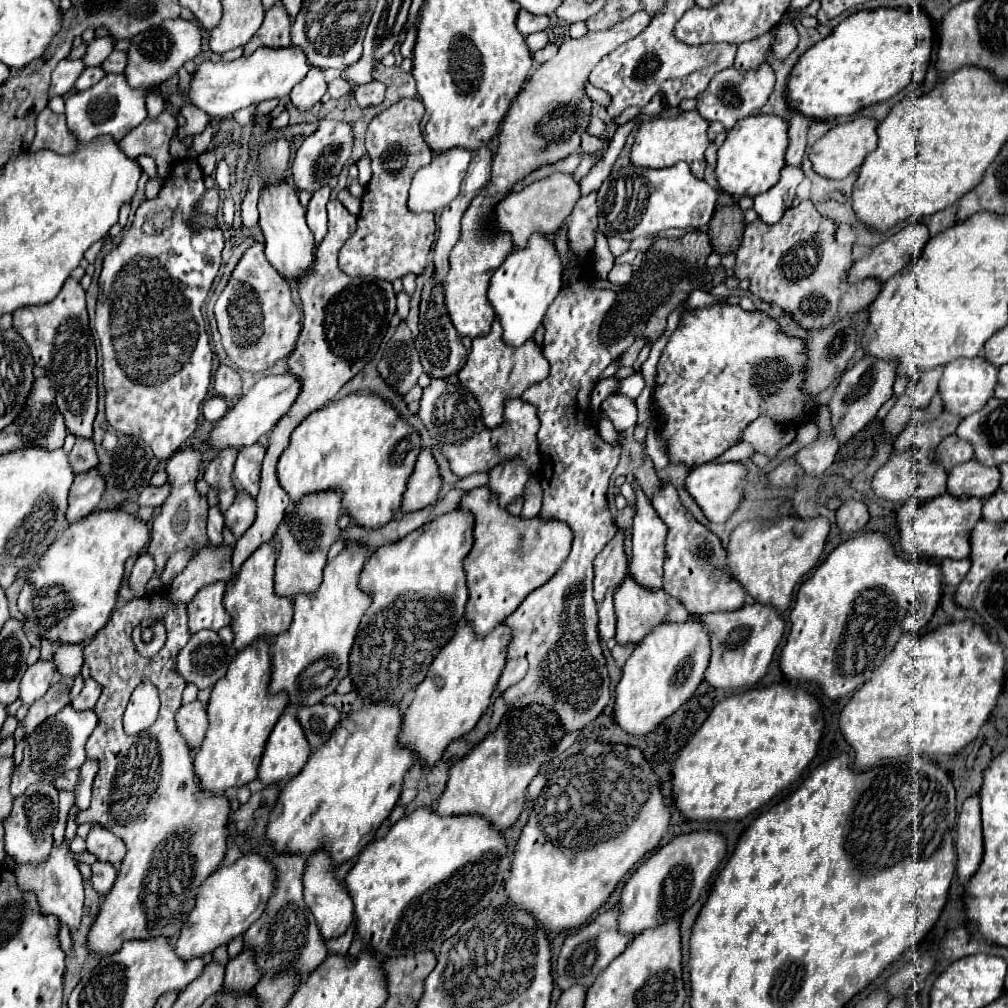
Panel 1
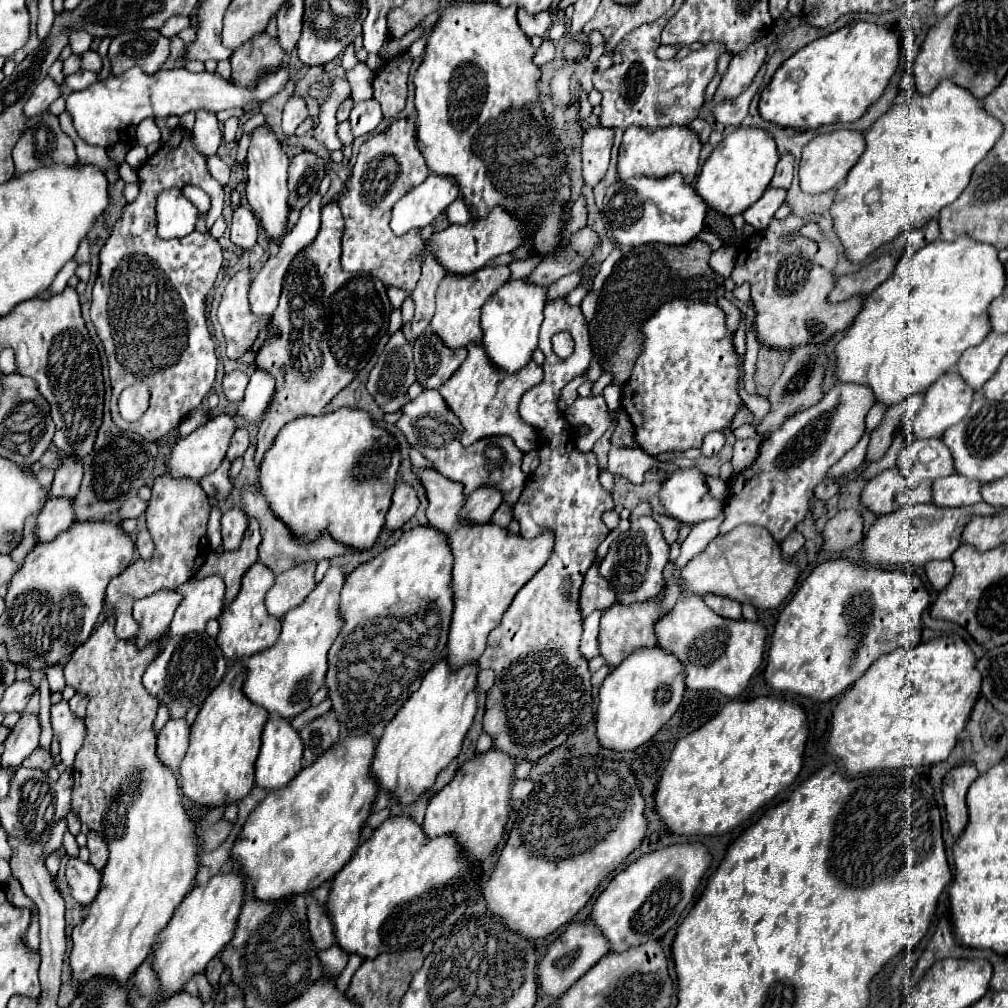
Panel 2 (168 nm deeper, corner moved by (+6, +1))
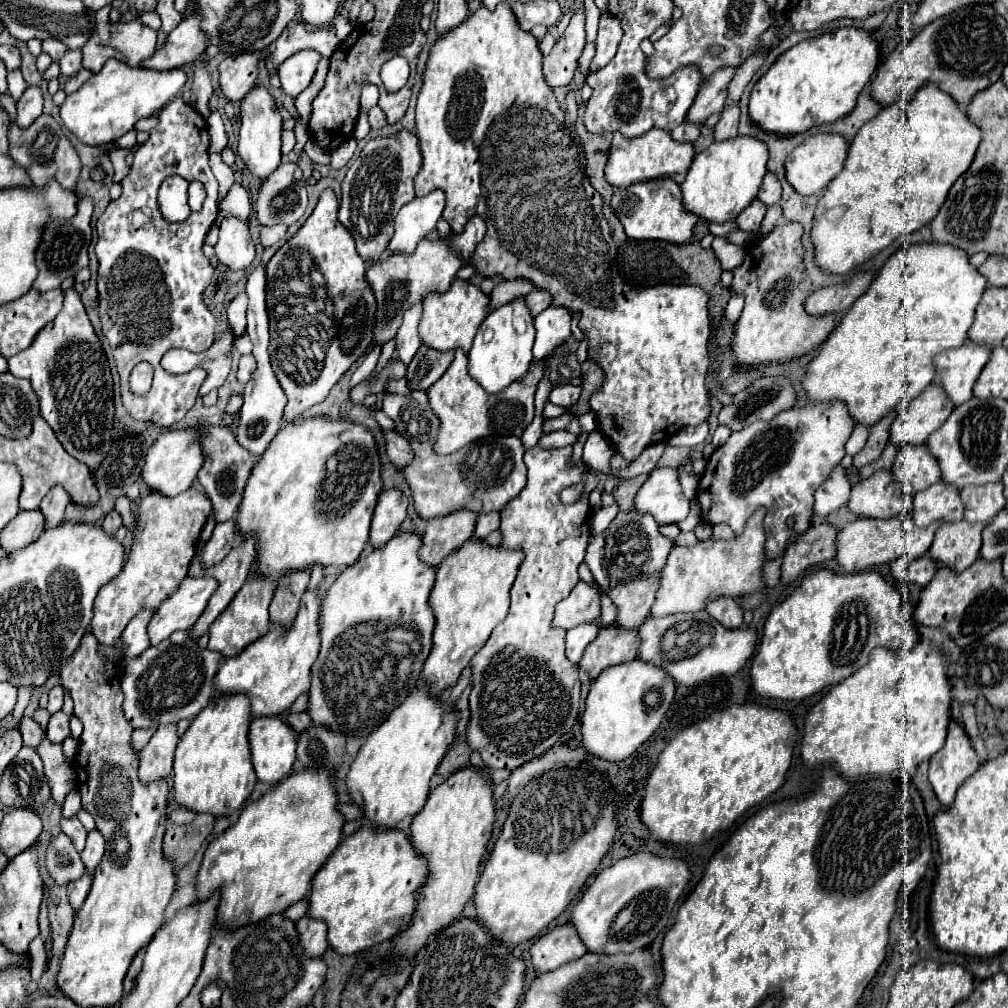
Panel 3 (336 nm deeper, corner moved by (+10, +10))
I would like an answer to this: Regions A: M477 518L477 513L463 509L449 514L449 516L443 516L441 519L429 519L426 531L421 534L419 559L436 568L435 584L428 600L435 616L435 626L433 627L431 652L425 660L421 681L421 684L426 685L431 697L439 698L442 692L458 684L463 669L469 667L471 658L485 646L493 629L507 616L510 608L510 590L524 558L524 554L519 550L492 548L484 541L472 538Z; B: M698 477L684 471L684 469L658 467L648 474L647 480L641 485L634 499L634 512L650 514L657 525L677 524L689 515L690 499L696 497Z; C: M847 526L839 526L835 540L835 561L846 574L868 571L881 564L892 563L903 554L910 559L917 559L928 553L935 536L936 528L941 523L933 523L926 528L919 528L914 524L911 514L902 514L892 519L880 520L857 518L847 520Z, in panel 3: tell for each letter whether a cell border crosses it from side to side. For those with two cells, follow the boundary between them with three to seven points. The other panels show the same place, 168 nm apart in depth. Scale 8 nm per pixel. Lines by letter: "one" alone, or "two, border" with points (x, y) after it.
A: two, border (471, 538), (467, 539), (455, 551), (450, 553), (436, 569)
B: two, border (676, 468), (680, 489), (689, 500)
C: one

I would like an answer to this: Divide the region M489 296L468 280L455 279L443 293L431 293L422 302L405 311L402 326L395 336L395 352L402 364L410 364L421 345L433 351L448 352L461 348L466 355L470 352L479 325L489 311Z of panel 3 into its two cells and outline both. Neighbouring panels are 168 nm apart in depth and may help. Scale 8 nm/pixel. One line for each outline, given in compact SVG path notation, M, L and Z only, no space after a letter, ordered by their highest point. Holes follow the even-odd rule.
M455 279L449 289L443 293L431 293L422 301L421 321L418 324L418 336L421 344L433 351L448 352L461 348L466 355L470 352L479 325L483 323L489 311L489 296L468 280Z
M422 302L405 311L402 326L395 336L395 352L402 364L410 364L416 356L417 349L422 345L418 336L418 324L421 321Z

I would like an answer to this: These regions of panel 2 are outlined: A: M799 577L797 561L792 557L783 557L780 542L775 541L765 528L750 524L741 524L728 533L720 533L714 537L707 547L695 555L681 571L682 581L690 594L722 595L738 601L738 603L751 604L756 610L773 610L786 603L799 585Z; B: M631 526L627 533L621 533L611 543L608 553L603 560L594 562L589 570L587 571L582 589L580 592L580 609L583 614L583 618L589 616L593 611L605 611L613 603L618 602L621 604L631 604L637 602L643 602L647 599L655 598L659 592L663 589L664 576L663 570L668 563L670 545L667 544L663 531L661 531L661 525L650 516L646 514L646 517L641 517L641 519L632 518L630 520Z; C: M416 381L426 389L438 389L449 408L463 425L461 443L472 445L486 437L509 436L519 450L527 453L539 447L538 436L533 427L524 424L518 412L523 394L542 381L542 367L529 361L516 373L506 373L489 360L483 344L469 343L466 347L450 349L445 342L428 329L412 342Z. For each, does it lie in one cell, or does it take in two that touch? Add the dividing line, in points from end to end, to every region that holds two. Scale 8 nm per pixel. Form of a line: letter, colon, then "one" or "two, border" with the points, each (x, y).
A: one
B: two, border (600, 561), (598, 572), (608, 583), (616, 601)
C: two, border (466, 347), (466, 356), (461, 364), (439, 389)

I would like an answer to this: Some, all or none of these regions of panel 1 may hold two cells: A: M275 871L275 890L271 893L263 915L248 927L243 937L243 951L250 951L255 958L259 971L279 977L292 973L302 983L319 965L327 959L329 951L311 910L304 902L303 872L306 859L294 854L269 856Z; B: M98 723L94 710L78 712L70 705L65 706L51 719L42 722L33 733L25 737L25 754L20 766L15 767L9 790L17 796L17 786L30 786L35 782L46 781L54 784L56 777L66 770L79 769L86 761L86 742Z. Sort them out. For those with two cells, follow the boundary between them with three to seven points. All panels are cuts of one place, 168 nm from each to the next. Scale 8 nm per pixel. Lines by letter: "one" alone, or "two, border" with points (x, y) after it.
A: one
B: one

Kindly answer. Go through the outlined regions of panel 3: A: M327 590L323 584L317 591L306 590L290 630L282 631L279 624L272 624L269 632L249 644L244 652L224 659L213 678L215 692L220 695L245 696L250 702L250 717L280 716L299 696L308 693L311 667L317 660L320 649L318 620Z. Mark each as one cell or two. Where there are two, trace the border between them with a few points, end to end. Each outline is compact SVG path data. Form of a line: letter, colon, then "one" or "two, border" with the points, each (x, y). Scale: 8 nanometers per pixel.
A: one

